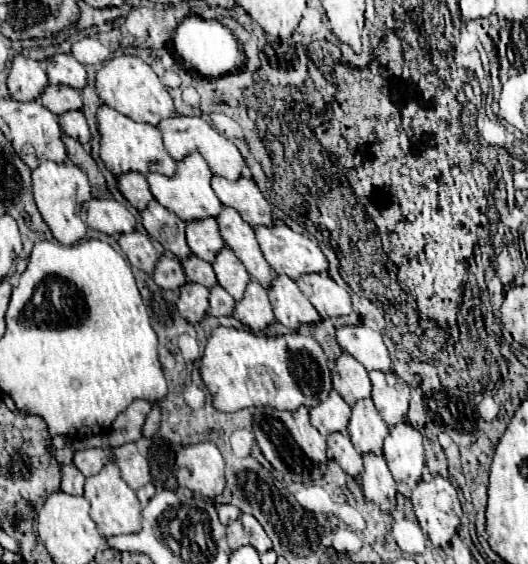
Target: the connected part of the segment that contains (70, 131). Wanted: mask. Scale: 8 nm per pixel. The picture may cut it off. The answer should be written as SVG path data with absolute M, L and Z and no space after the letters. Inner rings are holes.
M71 110L71 112L61 114L61 116L59 116L59 126L61 126L61 130L63 130L67 136L79 140L81 144L89 144L91 132L89 132L89 126L87 126L85 116L83 116L81 110Z

